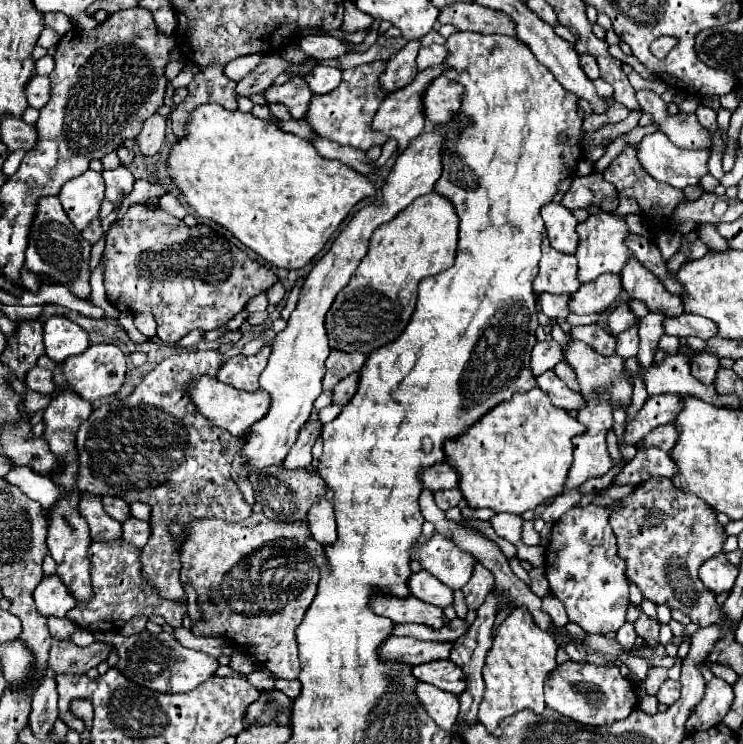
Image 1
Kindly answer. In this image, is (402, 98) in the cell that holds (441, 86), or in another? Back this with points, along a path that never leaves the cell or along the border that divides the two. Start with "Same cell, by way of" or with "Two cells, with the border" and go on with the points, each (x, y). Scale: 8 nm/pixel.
Two cells, with the border (427, 123), (422, 112), (422, 92), (426, 89), (426, 86), (429, 85), (431, 81), (433, 81), (435, 77), (438, 77), (442, 74)

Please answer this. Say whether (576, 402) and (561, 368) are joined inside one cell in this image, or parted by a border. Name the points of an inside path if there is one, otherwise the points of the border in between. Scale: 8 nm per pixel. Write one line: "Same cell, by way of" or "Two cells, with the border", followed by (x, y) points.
Two cells, with the border (553, 370), (569, 386), (569, 389), (573, 389), (573, 391), (580, 392)

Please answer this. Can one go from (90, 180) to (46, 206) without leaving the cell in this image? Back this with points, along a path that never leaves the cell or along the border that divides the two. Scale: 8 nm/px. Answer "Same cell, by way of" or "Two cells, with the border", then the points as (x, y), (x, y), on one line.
Two cells, with the border (58, 196), (61, 205), (65, 210), (65, 213), (67, 213), (67, 217), (69, 217), (69, 219), (71, 220), (71, 223), (80, 232), (83, 233)

